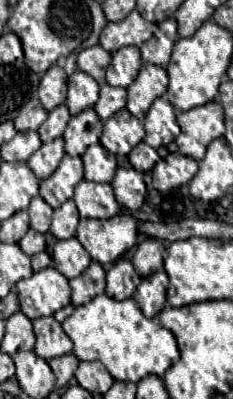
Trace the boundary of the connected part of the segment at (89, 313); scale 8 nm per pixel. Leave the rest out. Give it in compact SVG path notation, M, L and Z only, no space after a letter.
M96 295L90 303L76 307L76 311L62 323L62 329L74 343L74 355L80 361L102 361L116 381L134 381L154 373L164 377L164 371L180 359L180 351L172 331L160 325L158 319L146 319L134 299L112 299Z

